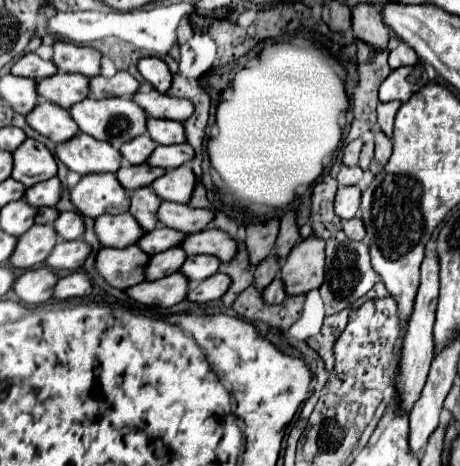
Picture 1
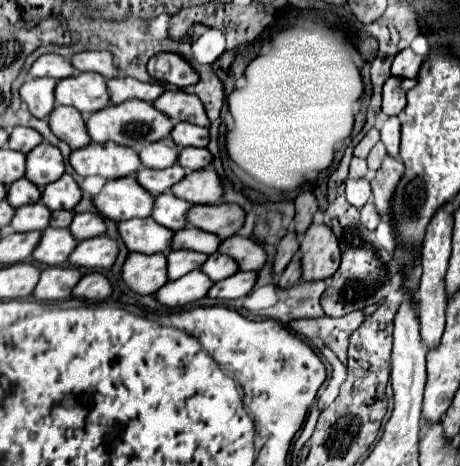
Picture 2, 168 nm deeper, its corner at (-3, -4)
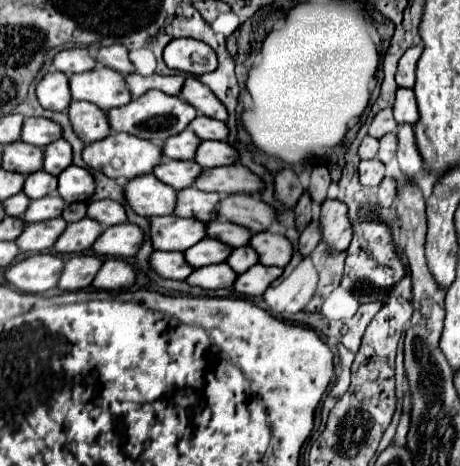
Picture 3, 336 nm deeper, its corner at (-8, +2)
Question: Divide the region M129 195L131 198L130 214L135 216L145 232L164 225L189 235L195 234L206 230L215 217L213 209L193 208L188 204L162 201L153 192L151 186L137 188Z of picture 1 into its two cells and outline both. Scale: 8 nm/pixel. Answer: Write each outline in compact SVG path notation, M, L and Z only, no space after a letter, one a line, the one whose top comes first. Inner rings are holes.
M151 186L145 188L137 188L132 193L129 193L131 198L130 214L135 216L140 227L145 232L150 232L159 226L157 220L157 209L160 208L163 201L158 197Z
M163 201L160 208L157 209L159 225L164 225L167 228L173 228L173 230L189 235L206 230L214 217L215 211L213 209L193 208L188 204L170 201Z

